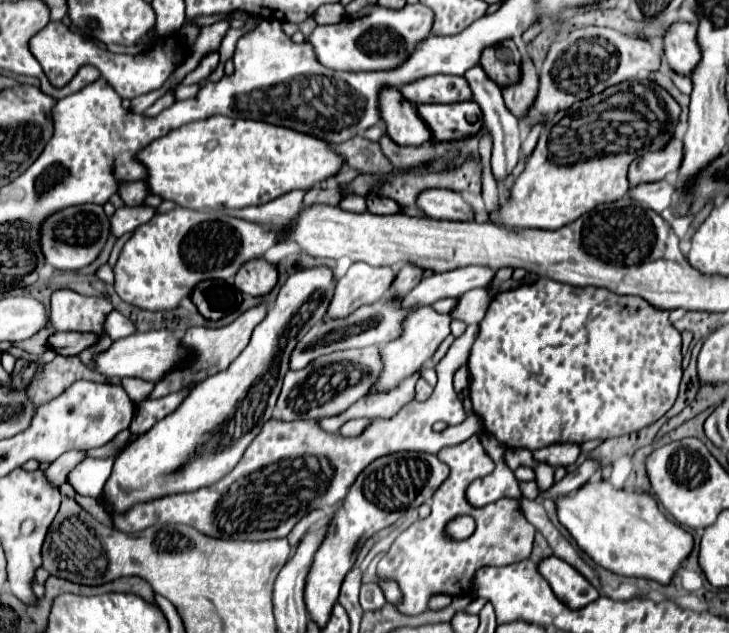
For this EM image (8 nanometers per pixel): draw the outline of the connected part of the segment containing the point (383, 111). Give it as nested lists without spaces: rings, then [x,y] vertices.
[[[384,87],[380,91],[378,111],[380,111],[380,119],[384,121],[384,131],[394,143],[398,143],[398,145],[422,145],[422,143],[432,139],[428,127],[420,121],[418,113],[414,111],[414,105],[408,103],[406,99],[402,99],[402,93],[396,87]]]

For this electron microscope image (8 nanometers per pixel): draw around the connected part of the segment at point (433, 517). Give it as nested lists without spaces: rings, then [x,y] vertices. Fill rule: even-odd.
[[[478,437],[438,451],[438,459],[450,465],[450,479],[432,497],[432,513],[426,519],[416,519],[406,531],[402,531],[392,543],[390,551],[378,563],[378,575],[396,579],[400,583],[402,601],[396,609],[406,615],[424,613],[432,595],[462,597],[474,591],[474,577],[478,567],[502,567],[518,563],[530,557],[536,529],[524,519],[518,499],[498,499],[480,509],[466,501],[466,487],[476,479],[494,471],[494,461],[486,455]],[[458,515],[470,515],[476,521],[476,531],[464,541],[450,541],[444,535],[444,527]],[[470,581],[470,587],[468,587]]]

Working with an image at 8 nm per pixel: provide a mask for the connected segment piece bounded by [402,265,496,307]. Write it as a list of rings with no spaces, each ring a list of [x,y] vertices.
[[[470,265],[460,267],[446,273],[434,273],[430,277],[424,277],[418,287],[414,287],[404,297],[404,307],[412,305],[432,305],[438,299],[444,297],[460,297],[470,289],[484,287],[494,279],[496,271],[482,265]]]

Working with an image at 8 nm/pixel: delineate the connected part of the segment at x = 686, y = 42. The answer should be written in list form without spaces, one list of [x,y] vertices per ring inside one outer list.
[[[676,21],[670,25],[664,37],[664,59],[678,75],[690,75],[702,59],[700,45],[696,41],[696,25]]]

